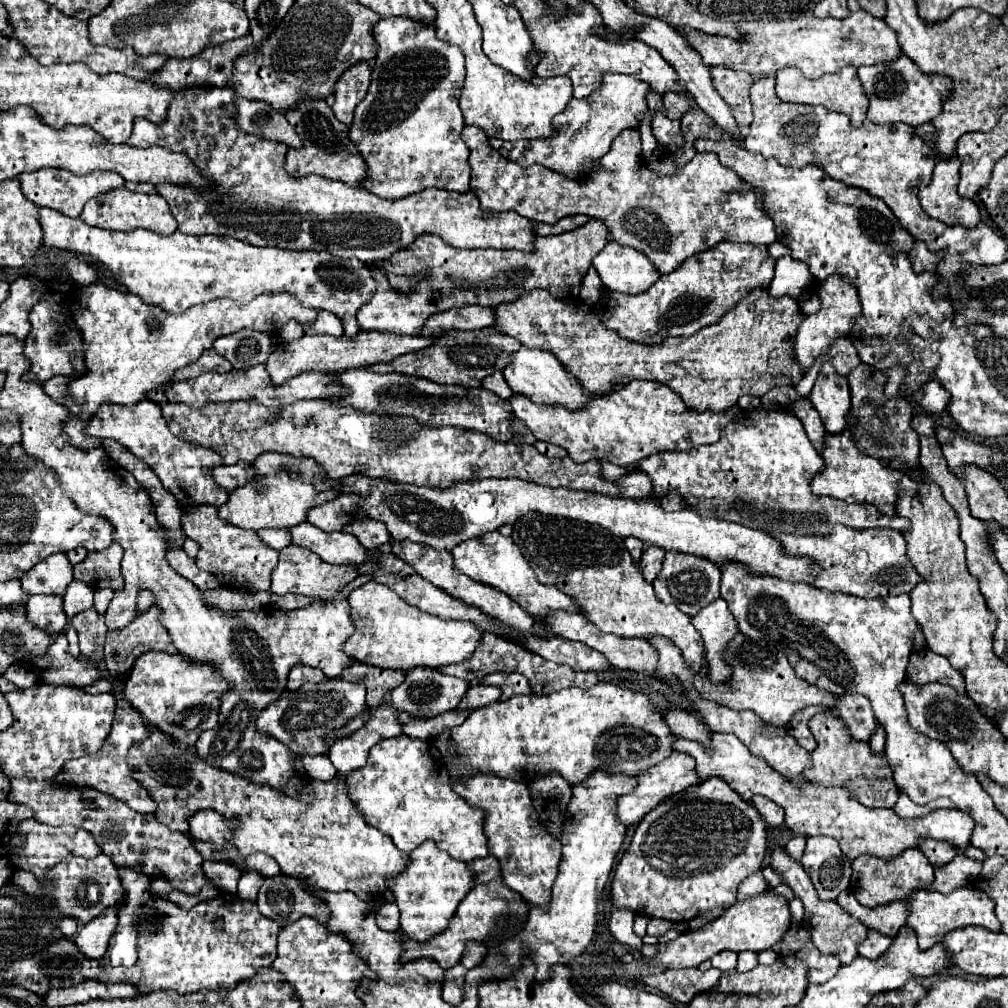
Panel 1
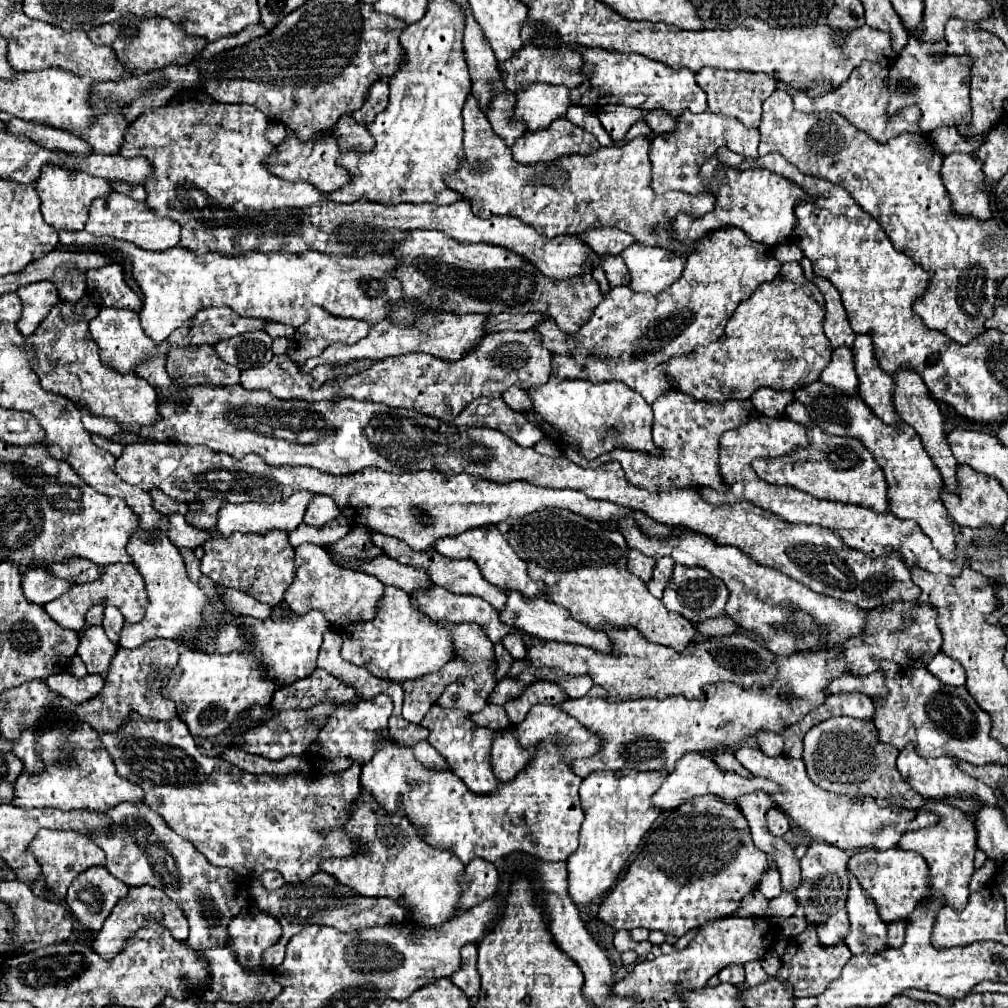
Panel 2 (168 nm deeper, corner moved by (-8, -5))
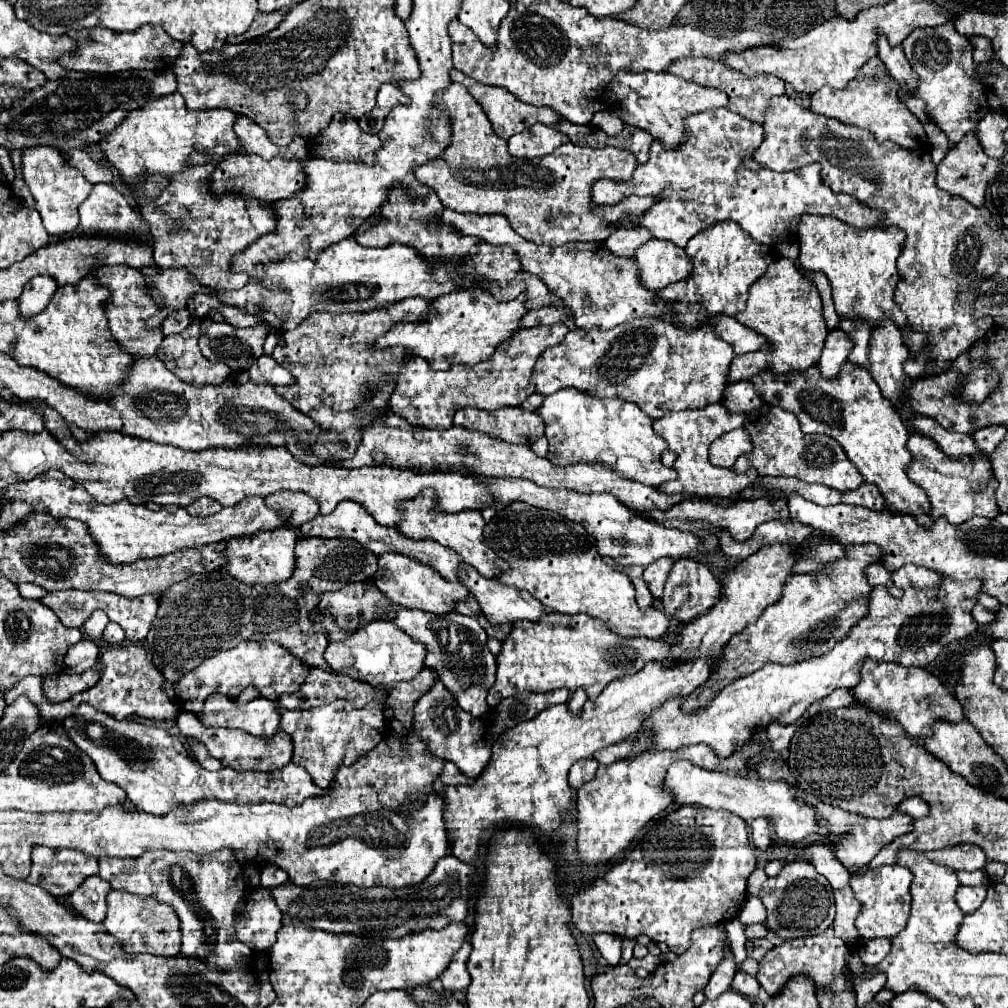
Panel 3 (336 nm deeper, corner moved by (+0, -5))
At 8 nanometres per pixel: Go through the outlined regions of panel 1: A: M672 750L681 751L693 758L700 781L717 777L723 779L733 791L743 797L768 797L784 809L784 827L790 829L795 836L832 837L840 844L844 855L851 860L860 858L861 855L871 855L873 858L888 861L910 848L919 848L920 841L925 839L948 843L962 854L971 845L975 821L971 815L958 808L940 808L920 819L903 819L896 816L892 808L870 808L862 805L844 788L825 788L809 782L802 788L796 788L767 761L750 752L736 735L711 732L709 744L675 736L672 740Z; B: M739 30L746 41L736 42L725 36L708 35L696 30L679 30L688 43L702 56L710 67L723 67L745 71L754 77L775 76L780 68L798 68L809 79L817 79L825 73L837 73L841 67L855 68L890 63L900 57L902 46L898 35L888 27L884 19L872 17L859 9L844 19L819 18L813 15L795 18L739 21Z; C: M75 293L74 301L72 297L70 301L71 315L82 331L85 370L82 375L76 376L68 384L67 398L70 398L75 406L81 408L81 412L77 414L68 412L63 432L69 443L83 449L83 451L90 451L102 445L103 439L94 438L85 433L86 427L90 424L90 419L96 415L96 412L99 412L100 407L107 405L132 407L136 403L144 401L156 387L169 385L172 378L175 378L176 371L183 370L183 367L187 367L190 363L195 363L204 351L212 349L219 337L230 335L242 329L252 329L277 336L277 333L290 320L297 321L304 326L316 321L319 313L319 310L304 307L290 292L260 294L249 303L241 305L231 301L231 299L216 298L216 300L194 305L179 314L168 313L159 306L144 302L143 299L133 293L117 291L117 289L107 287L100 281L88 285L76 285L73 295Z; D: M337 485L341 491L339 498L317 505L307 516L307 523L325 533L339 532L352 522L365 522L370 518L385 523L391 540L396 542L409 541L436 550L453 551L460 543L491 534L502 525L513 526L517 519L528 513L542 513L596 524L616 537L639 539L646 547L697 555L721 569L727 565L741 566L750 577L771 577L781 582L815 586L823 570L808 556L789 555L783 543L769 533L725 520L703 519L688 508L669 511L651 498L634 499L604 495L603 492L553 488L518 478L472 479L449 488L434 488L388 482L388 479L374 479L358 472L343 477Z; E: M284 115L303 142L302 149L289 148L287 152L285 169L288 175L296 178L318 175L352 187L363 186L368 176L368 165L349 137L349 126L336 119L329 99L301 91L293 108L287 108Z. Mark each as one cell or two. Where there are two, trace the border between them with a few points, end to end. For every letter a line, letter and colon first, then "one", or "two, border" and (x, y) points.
A: one
B: one
C: one
D: two, border (341, 492), (356, 492), (359, 494), (362, 497), (362, 508), (369, 517)
E: one

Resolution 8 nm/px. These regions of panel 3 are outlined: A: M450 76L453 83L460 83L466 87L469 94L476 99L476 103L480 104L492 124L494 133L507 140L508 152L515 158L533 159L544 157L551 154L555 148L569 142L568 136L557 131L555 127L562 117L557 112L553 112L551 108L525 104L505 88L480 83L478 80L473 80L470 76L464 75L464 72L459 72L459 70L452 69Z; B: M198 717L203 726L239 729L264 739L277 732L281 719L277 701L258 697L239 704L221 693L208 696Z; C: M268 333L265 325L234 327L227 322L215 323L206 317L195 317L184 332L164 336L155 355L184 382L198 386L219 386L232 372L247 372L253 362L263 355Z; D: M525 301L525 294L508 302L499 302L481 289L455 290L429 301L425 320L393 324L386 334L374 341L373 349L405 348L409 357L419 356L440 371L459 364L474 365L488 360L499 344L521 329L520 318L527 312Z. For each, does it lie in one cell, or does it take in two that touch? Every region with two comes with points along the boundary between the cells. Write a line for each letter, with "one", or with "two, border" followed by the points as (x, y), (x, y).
A: two, border (554, 125), (536, 122), (515, 133), (507, 141)
B: one
C: two, border (201, 318), (198, 326), (199, 350), (210, 361), (220, 361), (232, 371)
D: one

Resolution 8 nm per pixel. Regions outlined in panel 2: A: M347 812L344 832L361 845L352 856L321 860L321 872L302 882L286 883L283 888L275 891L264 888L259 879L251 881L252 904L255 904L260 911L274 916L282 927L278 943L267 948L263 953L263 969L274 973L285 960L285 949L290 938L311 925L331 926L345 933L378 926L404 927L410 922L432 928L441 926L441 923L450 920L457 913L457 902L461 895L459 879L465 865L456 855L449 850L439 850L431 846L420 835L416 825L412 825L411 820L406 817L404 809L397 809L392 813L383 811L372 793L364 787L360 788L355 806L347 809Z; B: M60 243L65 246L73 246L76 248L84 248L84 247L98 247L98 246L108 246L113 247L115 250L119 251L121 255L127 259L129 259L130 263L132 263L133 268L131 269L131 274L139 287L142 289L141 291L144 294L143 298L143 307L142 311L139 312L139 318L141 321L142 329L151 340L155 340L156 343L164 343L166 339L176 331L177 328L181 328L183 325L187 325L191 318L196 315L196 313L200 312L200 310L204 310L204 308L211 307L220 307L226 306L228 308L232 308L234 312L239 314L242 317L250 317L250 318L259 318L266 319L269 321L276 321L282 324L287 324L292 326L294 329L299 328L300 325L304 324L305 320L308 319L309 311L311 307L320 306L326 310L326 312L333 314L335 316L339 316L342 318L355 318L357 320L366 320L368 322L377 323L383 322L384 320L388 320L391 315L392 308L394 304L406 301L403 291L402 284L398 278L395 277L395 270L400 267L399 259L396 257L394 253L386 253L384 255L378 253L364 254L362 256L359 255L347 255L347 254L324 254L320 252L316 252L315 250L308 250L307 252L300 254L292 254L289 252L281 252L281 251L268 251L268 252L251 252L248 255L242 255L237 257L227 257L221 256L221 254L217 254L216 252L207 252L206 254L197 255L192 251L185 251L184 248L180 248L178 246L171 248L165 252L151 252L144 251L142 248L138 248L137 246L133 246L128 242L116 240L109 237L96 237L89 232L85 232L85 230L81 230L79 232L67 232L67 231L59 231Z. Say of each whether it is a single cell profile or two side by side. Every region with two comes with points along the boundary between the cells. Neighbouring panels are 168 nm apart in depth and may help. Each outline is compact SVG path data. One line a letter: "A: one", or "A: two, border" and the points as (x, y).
A: two, border (321, 872), (325, 871), (361, 895), (391, 898), (410, 910), (411, 921)
B: one

